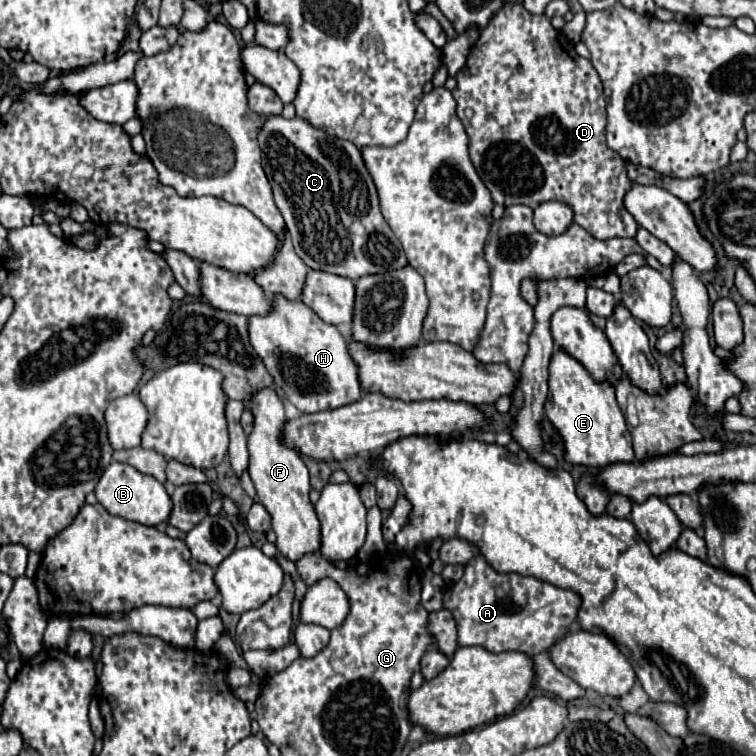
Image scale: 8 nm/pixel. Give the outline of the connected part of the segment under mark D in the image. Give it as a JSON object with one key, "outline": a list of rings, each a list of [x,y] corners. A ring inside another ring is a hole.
{"outline":[[[521,3],[515,5],[505,5],[495,17],[493,23],[489,23],[489,27],[485,27],[485,31],[481,33],[481,37],[477,39],[477,43],[471,47],[469,55],[467,55],[467,63],[465,67],[455,75],[457,79],[457,87],[453,89],[453,97],[457,101],[457,115],[465,125],[465,131],[471,139],[469,145],[469,153],[471,153],[471,161],[479,173],[479,177],[483,179],[483,183],[487,185],[487,189],[491,191],[491,197],[495,203],[509,207],[509,205],[529,205],[531,209],[539,207],[545,201],[561,201],[567,203],[573,213],[575,213],[575,223],[581,225],[585,231],[589,231],[595,239],[611,239],[611,237],[635,237],[637,235],[637,223],[635,219],[629,215],[629,211],[623,207],[623,195],[629,191],[631,181],[627,179],[625,173],[625,165],[623,159],[617,155],[617,151],[609,149],[605,143],[605,95],[603,95],[603,85],[601,79],[597,75],[597,71],[593,69],[591,61],[585,57],[579,57],[573,51],[573,43],[569,43],[561,31],[553,29],[551,21],[545,15],[533,15],[529,11],[525,11],[525,7]],[[465,109],[473,109],[475,115],[471,119],[465,117]]]}

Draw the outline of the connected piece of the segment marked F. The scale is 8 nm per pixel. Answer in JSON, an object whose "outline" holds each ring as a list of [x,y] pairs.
{"outline":[[[263,389],[245,401],[247,409],[255,415],[255,427],[249,435],[249,475],[257,489],[257,499],[265,505],[273,519],[273,531],[277,535],[279,553],[297,563],[305,555],[319,553],[321,549],[321,523],[315,507],[309,501],[309,471],[295,449],[281,445],[281,427],[285,423],[283,401],[273,389]]]}

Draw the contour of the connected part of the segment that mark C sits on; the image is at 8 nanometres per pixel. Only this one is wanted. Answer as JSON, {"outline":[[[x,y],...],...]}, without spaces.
{"outline":[[[273,115],[259,131],[259,147],[263,151],[263,169],[273,187],[275,203],[291,233],[295,253],[307,267],[357,281],[365,275],[377,275],[409,265],[401,241],[381,215],[373,179],[365,169],[361,151],[353,143],[329,137],[299,117],[283,119],[281,115]]]}

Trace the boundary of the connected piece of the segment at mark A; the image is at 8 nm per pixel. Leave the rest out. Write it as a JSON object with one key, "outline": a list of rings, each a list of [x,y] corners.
{"outline":[[[477,555],[465,565],[463,577],[445,589],[443,607],[449,609],[457,621],[459,647],[481,645],[491,653],[521,651],[527,655],[537,655],[549,651],[549,647],[575,625],[577,611],[581,607],[581,597],[575,591],[555,587],[537,577],[525,577],[519,573],[499,573],[485,561],[485,557]]]}

